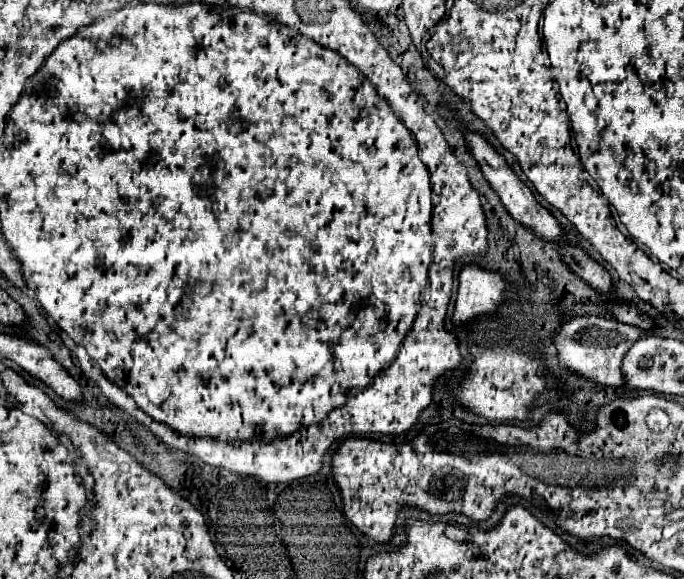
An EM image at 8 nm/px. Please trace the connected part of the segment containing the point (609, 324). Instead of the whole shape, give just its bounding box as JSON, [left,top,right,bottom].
[552,315,640,387]

